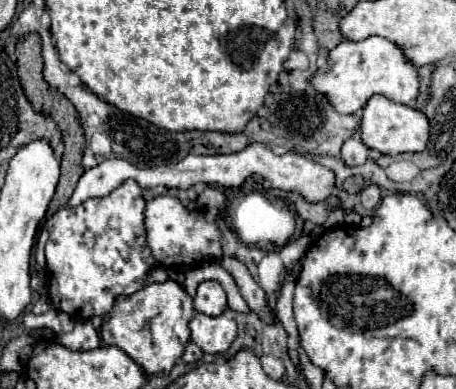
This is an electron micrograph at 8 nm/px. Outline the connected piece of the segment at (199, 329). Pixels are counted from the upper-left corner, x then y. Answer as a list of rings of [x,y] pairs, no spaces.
[[[196,314],[190,320],[192,342],[198,344],[208,354],[220,354],[230,348],[236,338],[236,322],[232,318],[222,316],[206,316]]]

